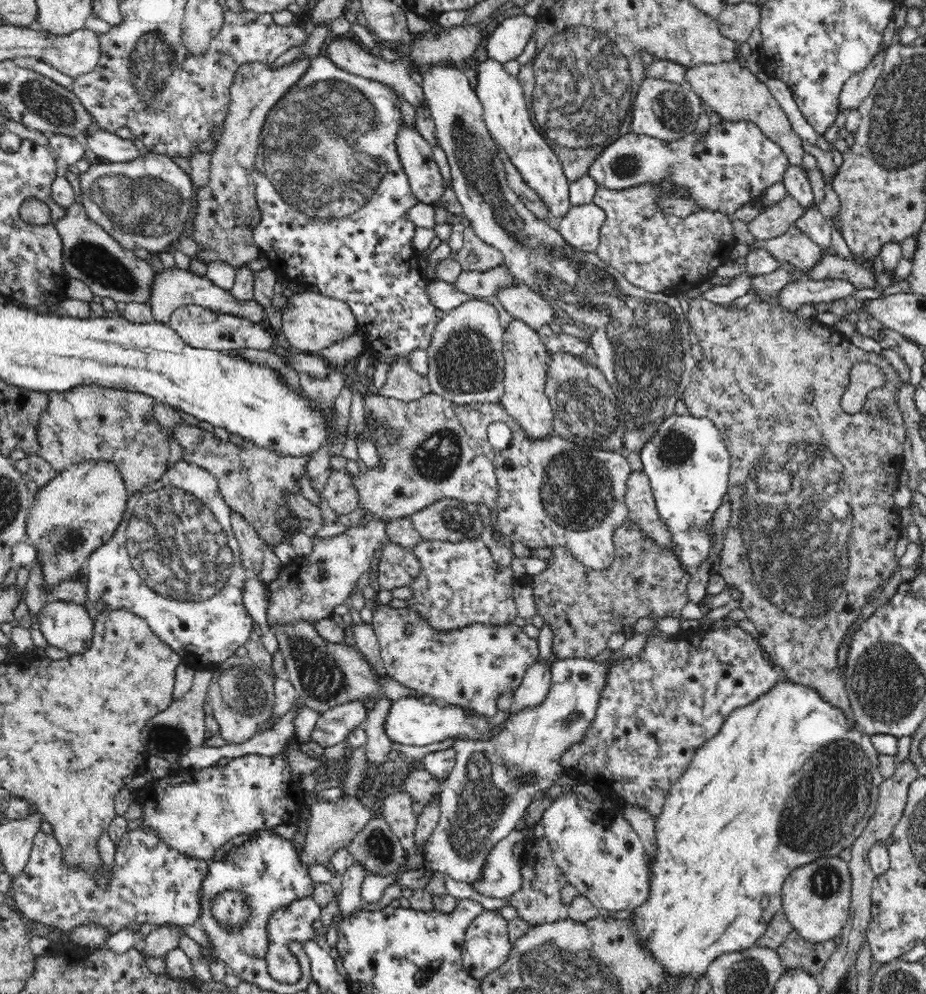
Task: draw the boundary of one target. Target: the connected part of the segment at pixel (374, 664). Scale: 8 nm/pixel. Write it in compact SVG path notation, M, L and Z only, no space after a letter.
M364 620L352 626L356 650L367 660L367 663L380 676L386 676L387 670L381 657L379 640L370 621Z

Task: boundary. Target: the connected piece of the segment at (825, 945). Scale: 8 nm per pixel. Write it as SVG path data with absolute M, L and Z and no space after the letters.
M792 930L776 952L784 971L801 966L812 974L820 975L824 965L835 952L835 943L832 939L820 943L808 942Z

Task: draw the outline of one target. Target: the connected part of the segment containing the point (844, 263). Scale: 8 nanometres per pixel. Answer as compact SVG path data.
M839 255L822 256L806 274L805 278L812 280L844 279L855 288L855 290L875 289L877 287L876 271L867 265L860 265L855 261L846 260Z

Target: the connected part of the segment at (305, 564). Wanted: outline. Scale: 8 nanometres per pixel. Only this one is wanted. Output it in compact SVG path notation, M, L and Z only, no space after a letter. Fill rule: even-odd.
M371 519L364 525L348 527L339 536L332 538L313 537L314 550L310 556L297 557L281 569L278 578L267 584L267 620L268 628L277 635L278 629L283 629L288 625L295 625L298 621L310 621L314 623L324 618L331 618L331 613L336 606L344 604L350 596L350 592L358 578L363 572L368 572L372 568L374 552L382 541L387 541L386 525L388 520Z

